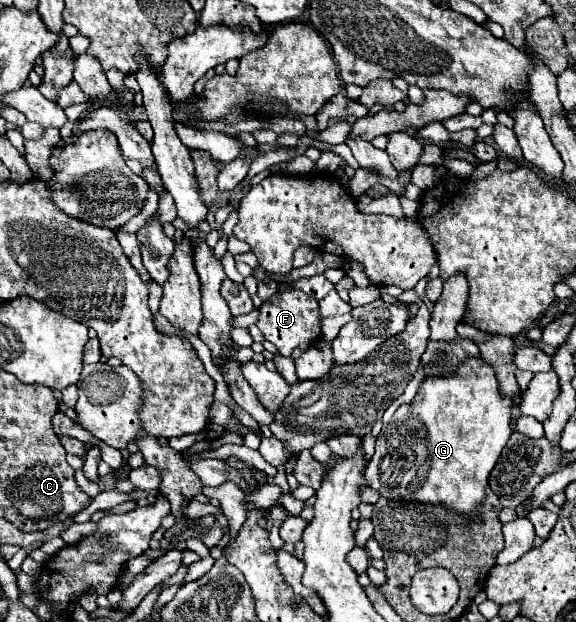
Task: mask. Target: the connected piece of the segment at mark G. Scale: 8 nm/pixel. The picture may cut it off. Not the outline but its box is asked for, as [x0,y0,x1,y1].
[364,359,512,519]

